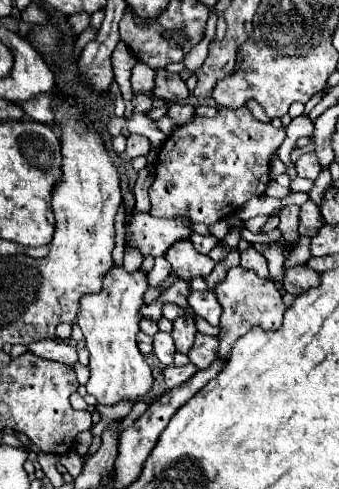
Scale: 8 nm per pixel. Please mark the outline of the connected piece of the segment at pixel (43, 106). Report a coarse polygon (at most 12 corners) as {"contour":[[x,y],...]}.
{"contour":[[51,93],[19,103],[41,123],[53,123]]}

